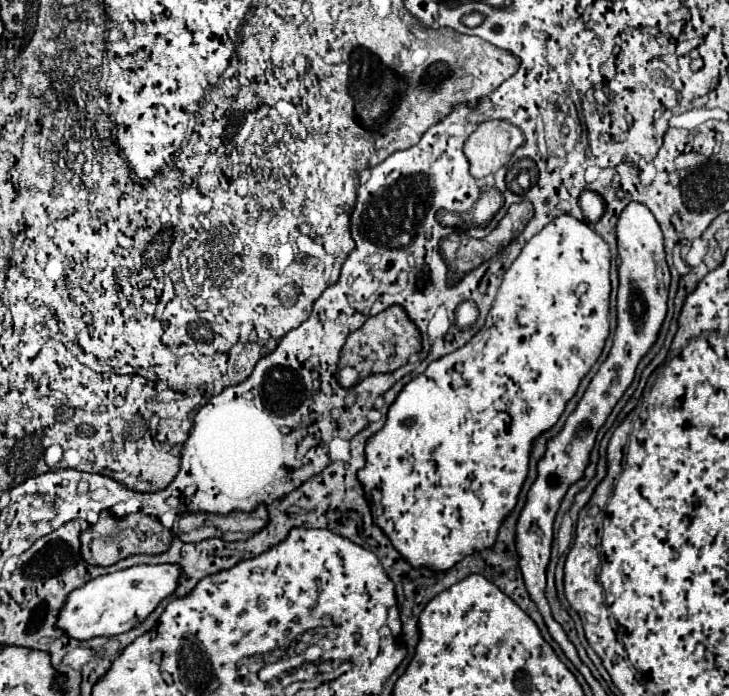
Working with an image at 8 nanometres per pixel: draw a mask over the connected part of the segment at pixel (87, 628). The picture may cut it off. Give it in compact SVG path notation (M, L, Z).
M138 564L106 576L98 576L68 596L56 626L76 640L128 632L144 622L164 598L174 594L180 572L180 564Z

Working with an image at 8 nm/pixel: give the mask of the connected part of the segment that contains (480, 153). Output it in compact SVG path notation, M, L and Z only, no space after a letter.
M488 120L466 140L464 154L470 162L470 170L500 170L506 164L506 158L512 158L514 154L510 148L520 148L522 144L524 134L518 126L506 120Z

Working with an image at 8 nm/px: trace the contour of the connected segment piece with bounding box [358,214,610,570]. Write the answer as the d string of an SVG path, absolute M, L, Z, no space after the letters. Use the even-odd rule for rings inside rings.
M568 214L558 216L556 220L552 220L548 226L544 226L524 248L522 254L514 260L514 264L506 270L504 278L502 278L502 286L498 290L496 302L492 306L492 310L488 312L486 324L484 328L460 350L434 360L432 364L428 364L426 372L420 374L418 378L414 378L412 382L408 382L402 392L398 394L398 398L394 400L394 404L388 410L388 420L384 424L384 428L380 432L376 432L368 444L366 444L366 466L364 470L358 472L360 482L364 484L364 492L366 498L372 506L372 516L374 516L374 524L382 528L382 532L392 540L392 546L414 566L428 566L434 570L448 570L452 568L456 562L460 562L464 556L478 552L478 550L486 550L494 544L498 528L502 524L502 520L512 512L512 508L518 502L518 494L520 488L526 480L528 474L528 460L530 460L530 450L532 450L532 440L536 436L540 436L544 430L552 428L556 424L556 420L560 418L560 414L564 412L566 402L574 396L580 380L584 378L584 374L592 368L592 364L598 360L598 356L602 354L604 342L610 333L609 322L609 299L610 299L610 249L608 244L602 240L602 236L598 236L592 228L592 224L580 222ZM482 336L486 338L486 344L482 350L474 350L474 344L482 340ZM450 370L456 370L462 380L464 380L464 388L452 388L450 384Z

